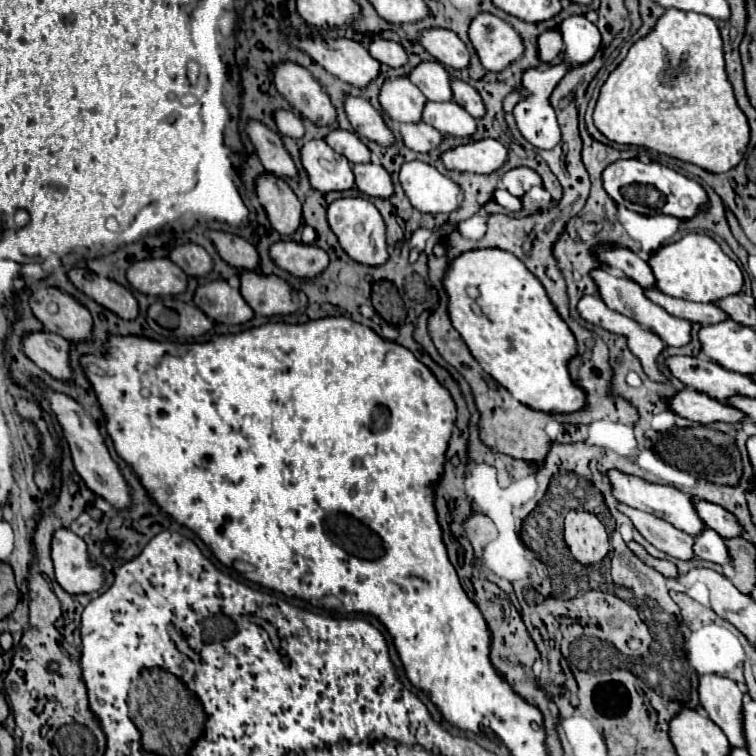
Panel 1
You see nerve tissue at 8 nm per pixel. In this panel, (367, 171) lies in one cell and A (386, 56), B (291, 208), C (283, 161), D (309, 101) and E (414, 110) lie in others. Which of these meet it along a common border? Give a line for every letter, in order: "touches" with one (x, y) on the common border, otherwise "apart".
A: apart
B: apart
C: apart
D: apart
E: apart

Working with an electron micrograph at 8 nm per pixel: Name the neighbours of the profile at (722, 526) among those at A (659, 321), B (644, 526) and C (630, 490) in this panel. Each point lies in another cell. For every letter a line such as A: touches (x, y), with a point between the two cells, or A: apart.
A: apart
B: apart
C: touches (697, 513)

